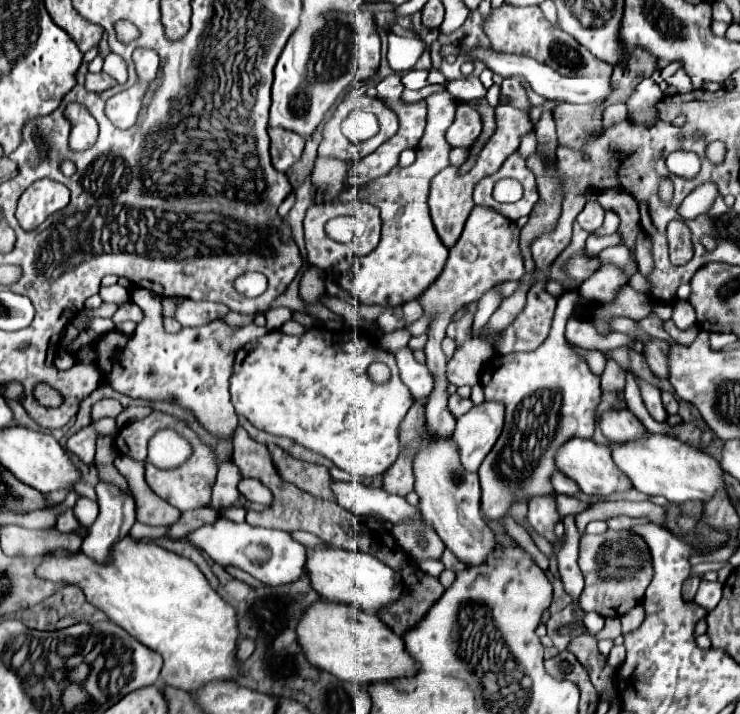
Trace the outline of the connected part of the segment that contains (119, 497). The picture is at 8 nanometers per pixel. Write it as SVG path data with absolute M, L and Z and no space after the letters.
M100 481L96 485L96 495L98 495L98 505L100 505L100 513L96 517L96 521L92 523L88 535L84 537L82 541L82 547L80 551L84 555L88 555L90 559L94 559L96 563L110 563L112 561L112 549L114 545L124 539L130 531L130 527L136 523L136 503L130 495L126 495L124 491L120 491L116 485L110 485L110 483L104 483Z

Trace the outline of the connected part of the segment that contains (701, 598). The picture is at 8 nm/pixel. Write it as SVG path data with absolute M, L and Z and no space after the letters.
M702 581L700 587L698 587L698 593L696 593L694 601L696 601L700 607L704 607L706 611L712 611L712 609L718 605L720 597L722 597L722 583L718 583L718 581L716 581L716 583Z

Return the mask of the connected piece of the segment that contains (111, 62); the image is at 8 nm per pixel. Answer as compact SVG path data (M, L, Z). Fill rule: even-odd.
M110 53L106 59L104 59L104 73L108 73L110 77L114 77L118 83L126 83L128 79L128 73L126 73L126 63L122 61L122 57L118 57L116 53Z

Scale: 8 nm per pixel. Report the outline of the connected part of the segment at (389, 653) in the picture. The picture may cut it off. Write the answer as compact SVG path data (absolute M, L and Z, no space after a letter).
M318 601L306 611L306 617L298 623L296 633L298 643L312 665L360 687L370 687L374 681L390 681L418 673L418 665L414 657L406 653L404 641L376 615L366 613L358 605Z

